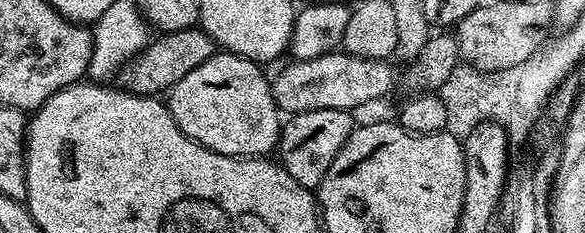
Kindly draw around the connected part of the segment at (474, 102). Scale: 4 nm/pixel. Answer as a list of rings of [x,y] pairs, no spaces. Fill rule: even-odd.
[[[539,53],[531,56],[525,63],[495,72],[482,73],[479,69],[459,63],[437,90],[446,107],[445,131],[459,140],[466,140],[477,126],[502,111],[503,101],[511,101],[529,113],[536,112],[563,80],[559,73],[539,65]]]

